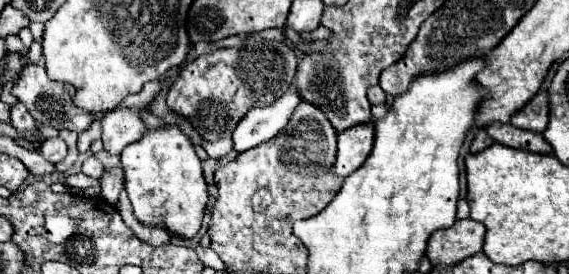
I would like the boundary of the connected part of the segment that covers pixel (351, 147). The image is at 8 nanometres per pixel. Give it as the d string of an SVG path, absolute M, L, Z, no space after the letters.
M366 122L366 126L352 126L338 134L334 174L348 176L364 164L364 158L372 152L372 134L372 122Z

